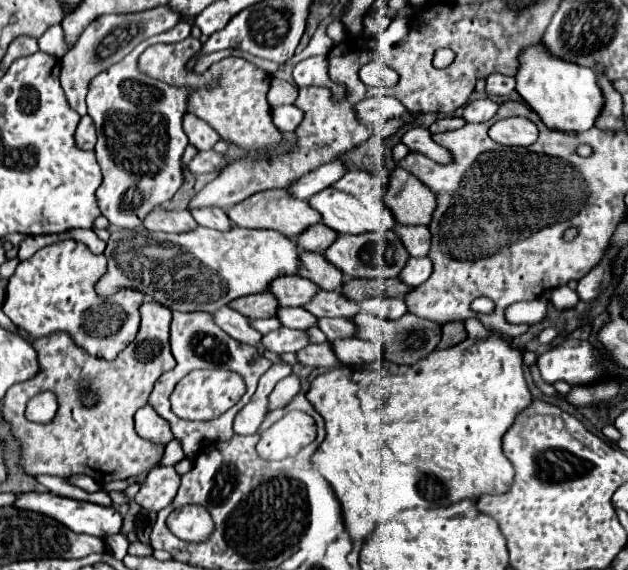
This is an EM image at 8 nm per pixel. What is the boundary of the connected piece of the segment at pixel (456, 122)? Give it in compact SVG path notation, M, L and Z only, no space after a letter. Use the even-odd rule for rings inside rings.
M439 117L431 127L429 131L431 133L443 133L443 131L451 131L451 129L459 129L465 125L465 119L463 117Z

